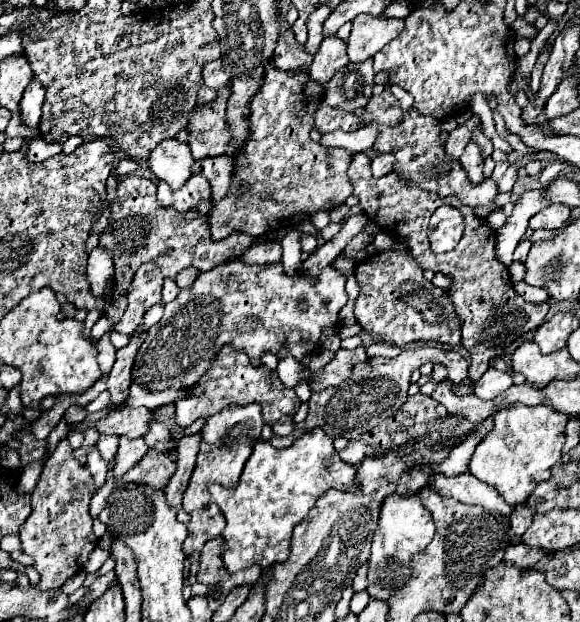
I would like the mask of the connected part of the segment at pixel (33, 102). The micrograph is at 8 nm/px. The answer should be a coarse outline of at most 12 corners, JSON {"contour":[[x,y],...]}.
{"contour":[[31,80],[19,102],[21,122],[39,126],[43,86]]}

